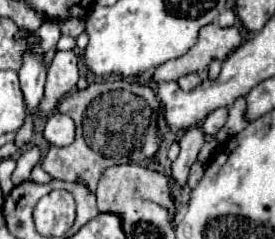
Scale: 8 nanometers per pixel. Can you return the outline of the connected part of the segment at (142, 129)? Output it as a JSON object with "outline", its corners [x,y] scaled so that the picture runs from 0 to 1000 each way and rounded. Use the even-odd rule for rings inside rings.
{"outline":[[[440,326],[331,343],[316,377],[273,377],[236,418],[222,418],[207,460],[265,494],[265,510],[280,519],[280,561],[265,603],[251,611],[185,611],[149,678],[156,711],[200,736],[200,753],[302,753],[331,795],[345,795],[382,703],[549,661],[593,594],[571,527],[585,427],[527,351],[469,351]]]}

